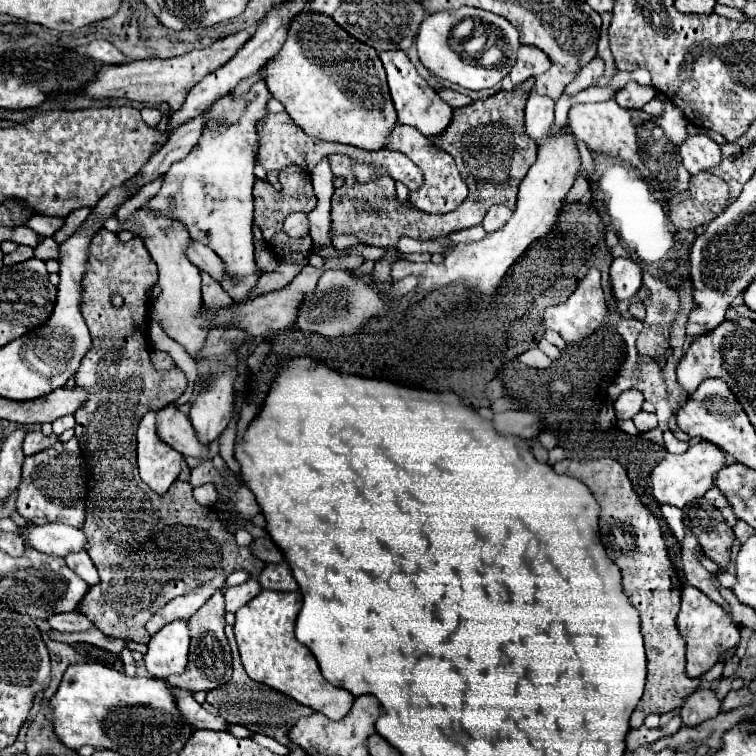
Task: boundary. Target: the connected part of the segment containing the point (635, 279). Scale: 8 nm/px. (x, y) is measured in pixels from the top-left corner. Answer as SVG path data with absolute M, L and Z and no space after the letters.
M616 258L610 266L610 286L612 296L618 302L636 296L636 292L642 288L640 266L630 258Z

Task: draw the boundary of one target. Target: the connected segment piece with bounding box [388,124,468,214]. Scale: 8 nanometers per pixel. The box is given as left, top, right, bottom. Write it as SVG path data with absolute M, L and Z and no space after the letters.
M398 124L392 130L392 134L390 134L388 148L406 154L424 172L424 184L422 184L422 188L418 192L410 194L410 202L418 210L424 210L424 212L430 212L430 214L446 214L450 210L456 210L464 202L464 198L468 196L466 182L458 174L458 168L456 168L452 156L446 154L444 150L436 148L428 138L424 138L422 132L416 132L416 128L408 128L408 126Z

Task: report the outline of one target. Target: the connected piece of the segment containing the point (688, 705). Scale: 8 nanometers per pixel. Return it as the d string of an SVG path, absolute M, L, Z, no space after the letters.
M698 690L684 702L680 716L686 726L696 726L708 718L718 716L718 712L720 712L720 700L716 698L716 694L712 690Z

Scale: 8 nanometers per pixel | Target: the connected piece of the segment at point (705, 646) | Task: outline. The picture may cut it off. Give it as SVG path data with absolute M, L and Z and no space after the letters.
M686 584L682 588L680 612L678 612L678 618L676 618L676 626L678 626L680 636L686 642L686 674L690 678L698 678L704 672L708 672L718 662L718 656L724 650L736 648L736 644L740 640L740 630L732 622L730 614L690 584Z

